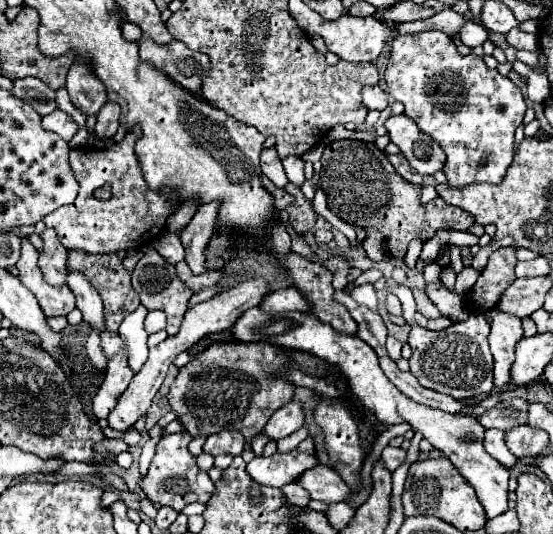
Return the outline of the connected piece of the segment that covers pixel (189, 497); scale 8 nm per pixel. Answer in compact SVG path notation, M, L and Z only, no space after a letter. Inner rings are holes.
M183 431L183 433L171 433L171 435L163 435L157 443L157 451L155 457L149 465L149 471L145 477L139 479L139 487L143 489L143 493L147 495L149 501L159 503L159 505L167 505L171 509L175 509L177 513L181 513L181 509L187 503L199 501L199 503L207 503L215 491L213 481L209 479L207 471L197 467L195 457L189 453L187 445L193 437Z

